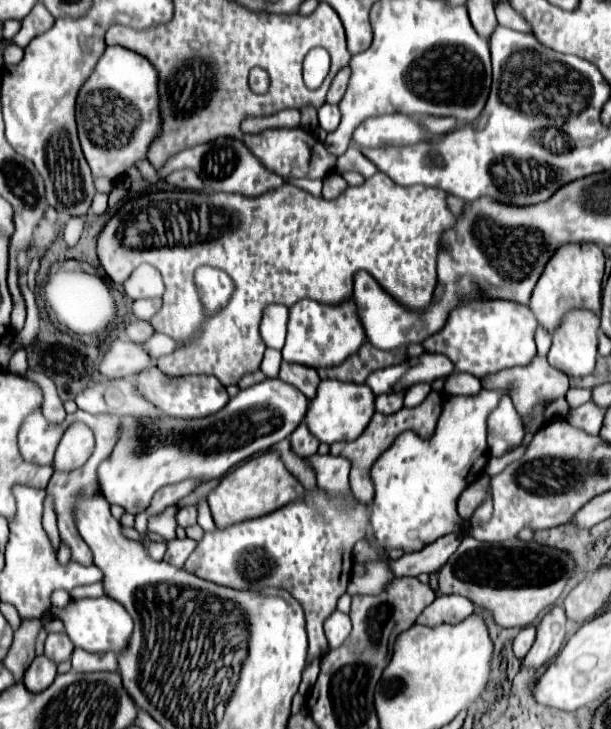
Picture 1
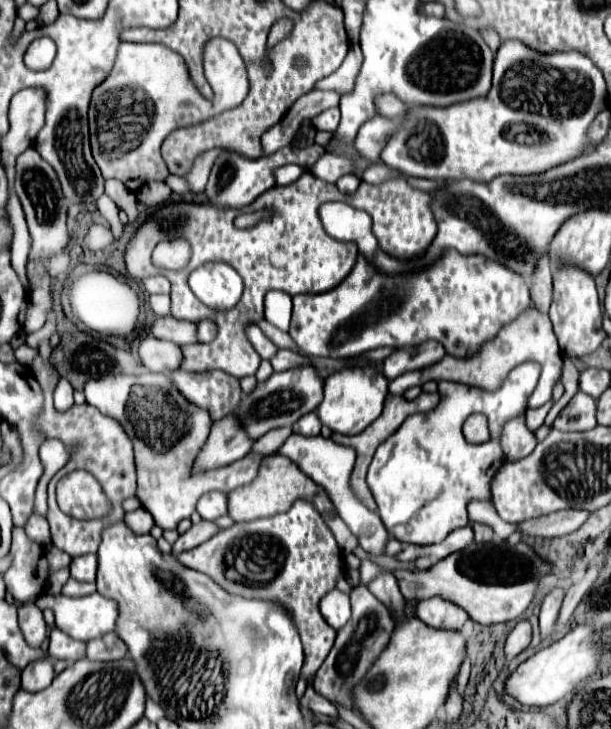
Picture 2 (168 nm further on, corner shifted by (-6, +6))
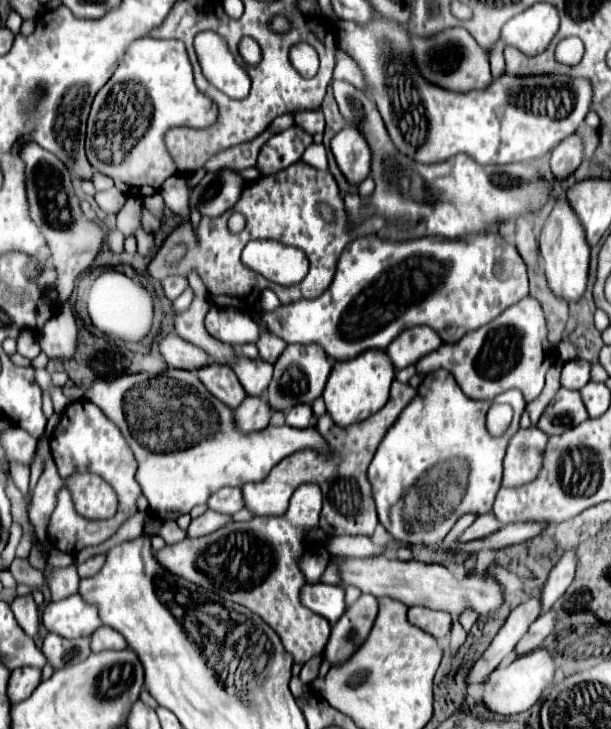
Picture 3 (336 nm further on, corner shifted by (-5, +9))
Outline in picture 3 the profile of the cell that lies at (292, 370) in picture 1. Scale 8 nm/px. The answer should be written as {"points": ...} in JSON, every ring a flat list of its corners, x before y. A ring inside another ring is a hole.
{"points":[[262,331,262,335,258,337,256,347,258,347,258,353,260,353,260,357,262,357,264,361,276,363,276,359,278,359,280,353,284,351,286,343,284,343,282,339,278,339,276,335,272,335,272,333,268,333,268,331]]}

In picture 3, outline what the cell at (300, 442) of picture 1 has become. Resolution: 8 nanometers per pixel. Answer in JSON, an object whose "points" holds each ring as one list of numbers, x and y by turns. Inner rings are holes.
{"points":[[302,405,302,407,294,407,294,411,288,411,286,415,286,425,296,427,296,429,306,429,312,423,312,407,310,405]]}

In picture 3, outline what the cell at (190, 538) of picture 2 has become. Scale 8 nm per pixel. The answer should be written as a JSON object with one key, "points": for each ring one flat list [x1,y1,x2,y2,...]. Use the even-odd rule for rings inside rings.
{"points":[[206,511,204,515,200,515,198,519,192,519,190,527,188,527,188,535,190,537,200,537,200,535,208,535,220,527,224,527,226,523,230,523,232,517,230,515,222,515,218,511]]}

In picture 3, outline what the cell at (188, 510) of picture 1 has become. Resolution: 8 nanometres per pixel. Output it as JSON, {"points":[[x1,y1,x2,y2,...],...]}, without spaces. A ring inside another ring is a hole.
{"points":[[222,487,220,491,216,491,210,501,208,507,214,511,222,511,228,515,234,515,236,511,244,509,244,499,242,499,242,489,240,487]]}

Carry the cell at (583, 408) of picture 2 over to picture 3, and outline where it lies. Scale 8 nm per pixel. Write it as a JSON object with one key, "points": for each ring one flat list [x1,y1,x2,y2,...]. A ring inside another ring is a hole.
{"points":[[558,389,536,425,546,435,560,435,566,427,576,427,586,419,588,411,580,399,580,393,570,389]]}

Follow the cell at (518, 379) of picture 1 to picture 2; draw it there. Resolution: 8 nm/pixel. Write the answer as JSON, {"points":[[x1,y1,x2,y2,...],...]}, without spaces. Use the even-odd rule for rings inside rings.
{"points":[[531,306,519,320,515,320,511,326,505,326,499,336,493,342,487,342,483,346,483,350,479,354,475,354,475,358,467,360,459,360,459,358,451,358,449,354,437,362,435,366,423,368,423,370,415,370,415,372,407,372,395,380,389,382,389,392,399,396,403,394,407,388,411,386,423,386,429,380,451,380,451,382,461,382,461,384,469,384,469,386,477,386,483,390,497,390,501,386,501,382,507,378,507,374,523,362,537,362,541,364,541,378,539,384,535,388,535,392,529,396,527,407,531,409,543,406,545,402,549,402,553,398,553,388,555,384,561,382,563,376,563,358,561,358,561,350,557,346,557,338,553,334,549,316,543,316,535,310,535,306]]}

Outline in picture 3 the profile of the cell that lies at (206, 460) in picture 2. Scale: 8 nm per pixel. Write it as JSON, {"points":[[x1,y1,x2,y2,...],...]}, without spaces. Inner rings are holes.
{"points":[[246,397,242,405,234,411,236,425,244,433,260,431,270,423,270,407,266,407,266,399,262,397]]}

